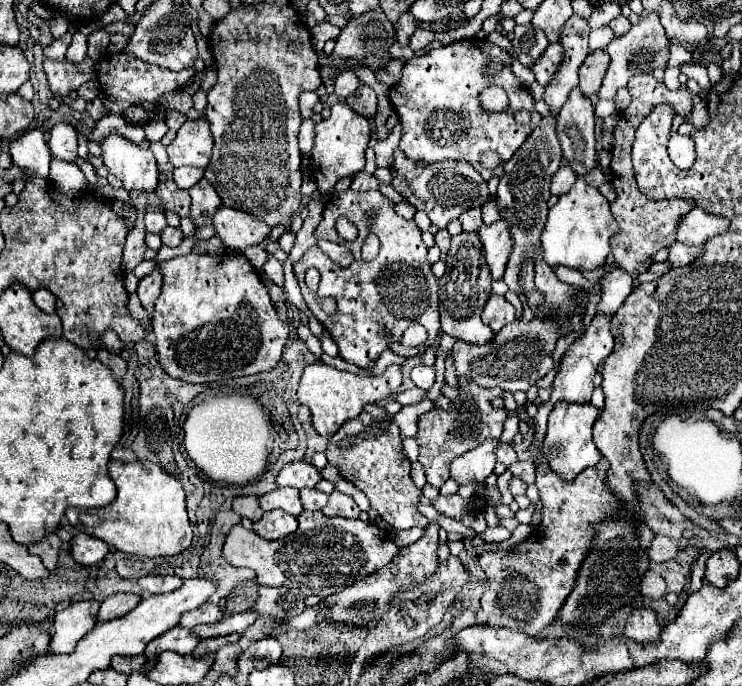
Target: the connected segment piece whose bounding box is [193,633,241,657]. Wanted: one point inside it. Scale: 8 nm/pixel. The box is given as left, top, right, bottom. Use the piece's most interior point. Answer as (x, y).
(207, 646)

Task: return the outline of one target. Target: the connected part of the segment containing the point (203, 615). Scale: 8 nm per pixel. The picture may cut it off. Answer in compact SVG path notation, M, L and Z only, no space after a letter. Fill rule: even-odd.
M205 603L199 609L183 613L179 625L185 627L185 629L193 629L195 625L201 625L201 623L217 623L217 621L221 621L221 617L223 617L223 613L221 613L221 609L217 605Z

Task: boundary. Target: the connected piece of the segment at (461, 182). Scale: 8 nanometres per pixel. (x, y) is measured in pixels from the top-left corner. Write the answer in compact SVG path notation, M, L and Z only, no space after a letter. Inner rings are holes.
M395 149L395 159L391 165L393 187L409 201L415 209L421 209L429 215L431 223L445 229L451 219L457 219L469 207L483 207L491 195L483 177L471 167L471 163L459 161L439 161L439 163L415 163L403 155L401 149Z

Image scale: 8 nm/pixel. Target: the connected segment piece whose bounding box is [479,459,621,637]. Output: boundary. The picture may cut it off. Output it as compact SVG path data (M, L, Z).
M607 459L595 467L583 469L571 483L563 483L549 467L537 467L535 485L543 503L541 529L521 545L509 551L483 551L479 567L485 571L485 593L481 609L487 615L487 625L519 629L529 637L537 637L557 617L561 605L571 593L577 569L589 551L593 523L601 523L621 513L621 503L605 487Z

